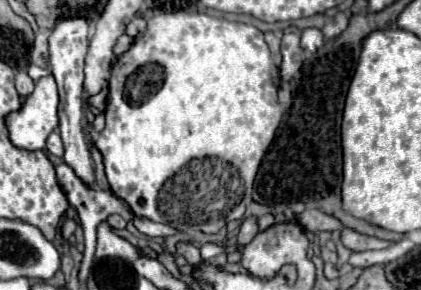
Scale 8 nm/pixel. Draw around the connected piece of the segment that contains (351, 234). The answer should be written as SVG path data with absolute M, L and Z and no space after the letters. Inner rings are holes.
M341 224L339 228L341 232L341 242L345 248L353 250L353 252L363 252L363 250L375 250L375 248L385 248L389 242L385 240L379 240L379 238L373 238L373 236L365 236L353 228L347 228Z

